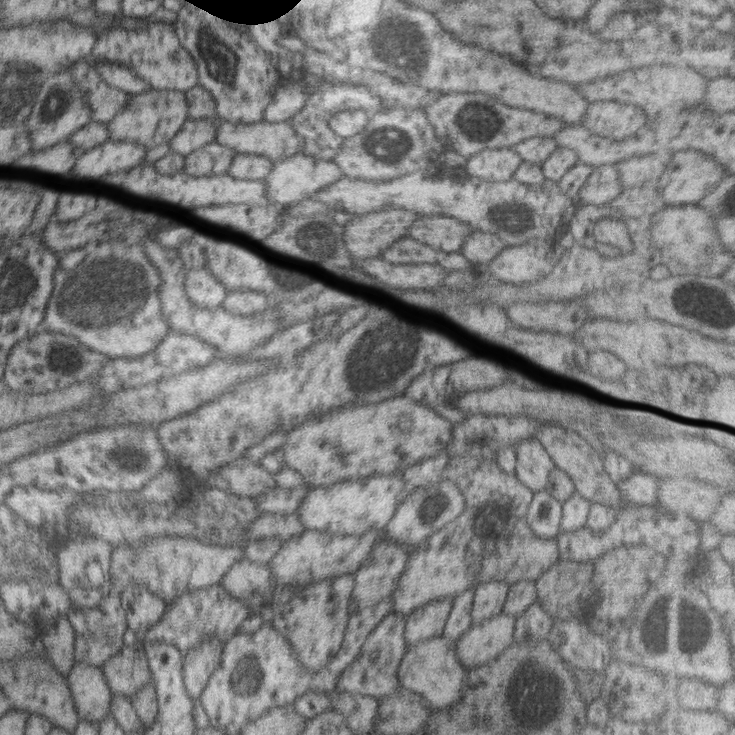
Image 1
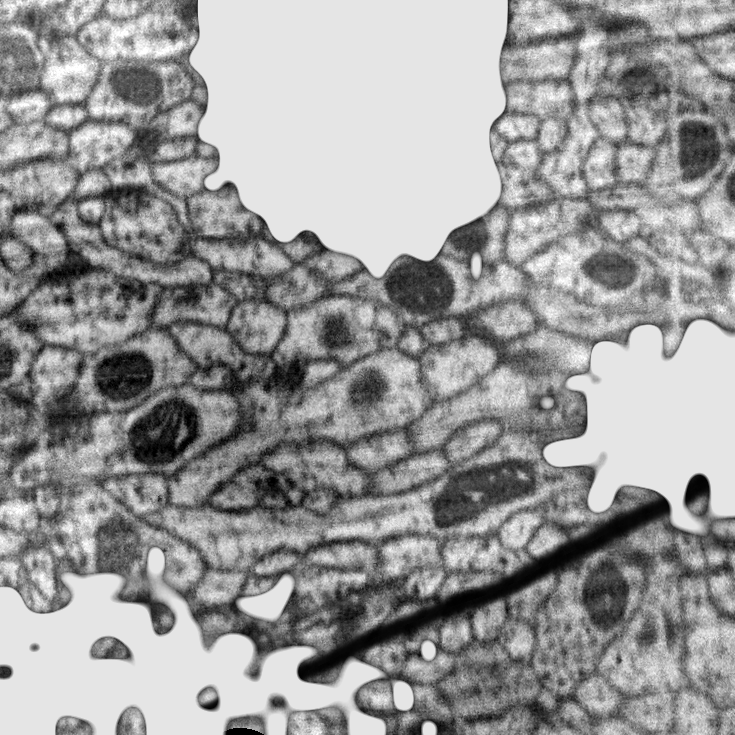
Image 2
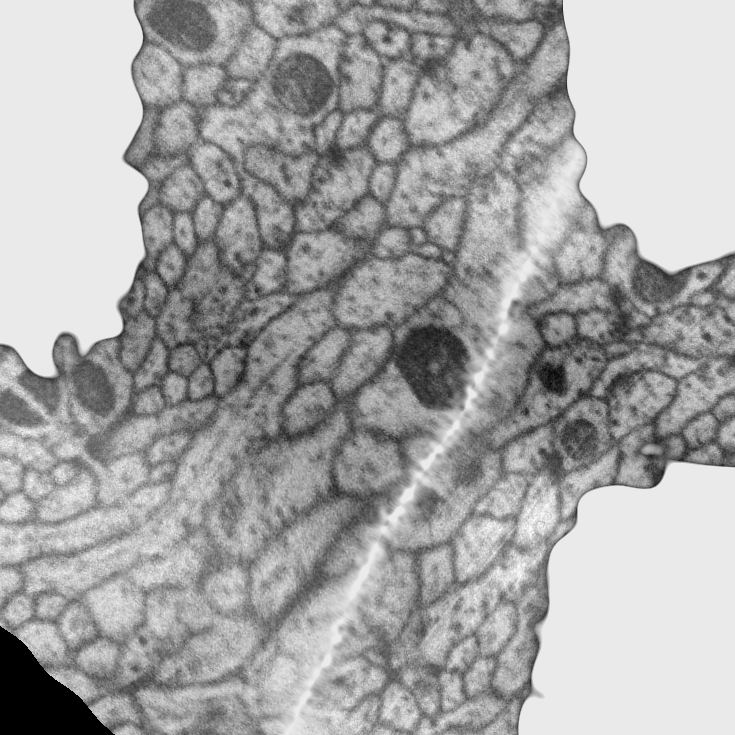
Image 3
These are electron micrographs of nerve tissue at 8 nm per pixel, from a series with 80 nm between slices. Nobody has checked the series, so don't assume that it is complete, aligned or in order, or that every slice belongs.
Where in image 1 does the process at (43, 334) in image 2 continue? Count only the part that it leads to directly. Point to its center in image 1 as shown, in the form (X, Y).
(104, 299)

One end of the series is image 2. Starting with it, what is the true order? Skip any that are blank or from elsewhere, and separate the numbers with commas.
2, 3, 1

